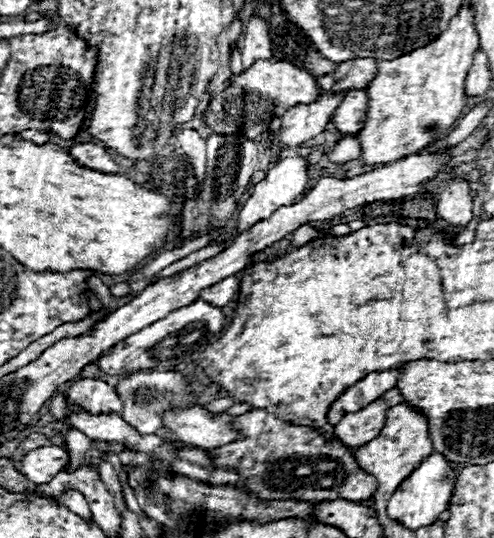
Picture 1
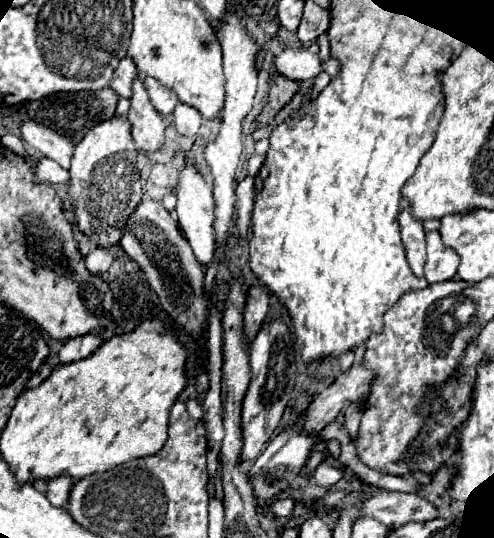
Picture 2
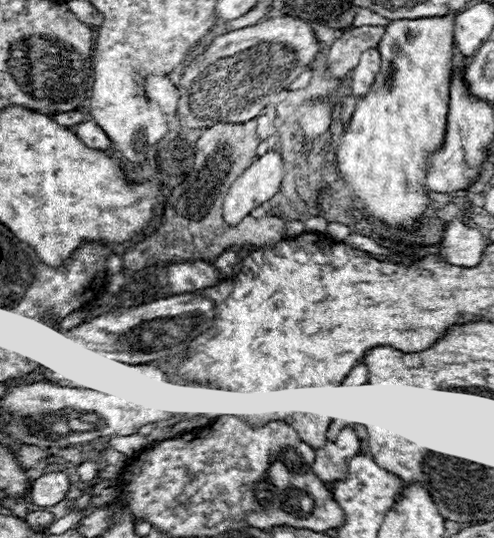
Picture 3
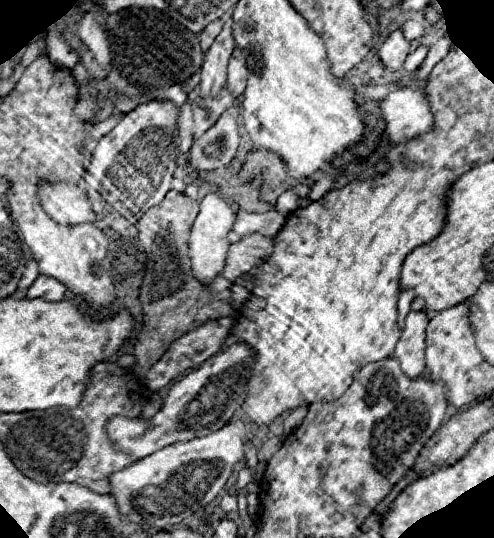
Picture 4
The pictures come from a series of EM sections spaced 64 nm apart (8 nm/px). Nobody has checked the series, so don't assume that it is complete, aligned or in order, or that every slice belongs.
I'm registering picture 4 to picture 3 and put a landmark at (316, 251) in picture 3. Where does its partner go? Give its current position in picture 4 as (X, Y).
(305, 217)

